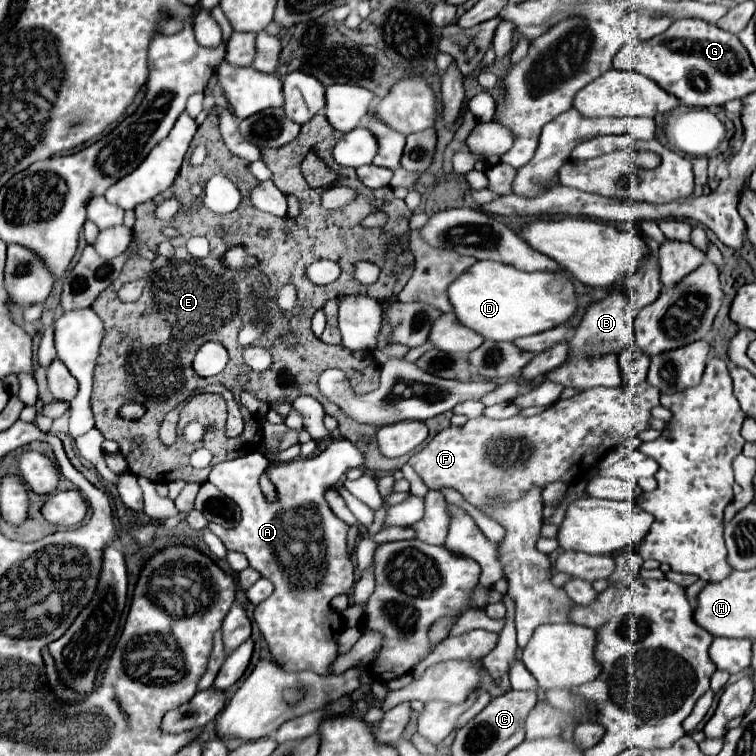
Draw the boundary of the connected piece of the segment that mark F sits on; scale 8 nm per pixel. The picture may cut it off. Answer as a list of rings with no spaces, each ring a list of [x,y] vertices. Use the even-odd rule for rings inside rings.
[[[647,380],[637,386],[589,388],[573,398],[555,402],[531,418],[513,416],[507,420],[491,420],[479,416],[465,426],[449,426],[433,436],[421,452],[415,452],[409,464],[427,488],[439,490],[451,486],[473,506],[483,506],[495,496],[501,500],[517,500],[533,486],[545,488],[555,480],[567,484],[577,482],[577,462],[579,476],[585,476],[609,450],[645,430],[651,418],[649,410],[657,404],[659,390],[649,386]]]

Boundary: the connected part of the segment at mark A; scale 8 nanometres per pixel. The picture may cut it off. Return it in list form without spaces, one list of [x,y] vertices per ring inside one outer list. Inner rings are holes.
[[[333,440],[329,448],[317,456],[273,464],[267,474],[279,496],[275,504],[267,504],[261,494],[261,466],[265,470],[269,464],[265,464],[265,458],[259,452],[251,452],[211,468],[209,482],[237,502],[241,522],[231,530],[221,528],[219,524],[209,524],[209,528],[221,538],[227,550],[243,552],[249,566],[275,584],[273,596],[255,608],[253,618],[261,628],[277,666],[285,672],[311,670],[319,676],[329,676],[331,664],[337,658],[337,636],[343,630],[343,620],[331,610],[329,602],[339,594],[351,592],[355,574],[351,560],[345,554],[349,526],[329,510],[323,492],[335,486],[347,471],[363,466],[363,454],[349,440]]]

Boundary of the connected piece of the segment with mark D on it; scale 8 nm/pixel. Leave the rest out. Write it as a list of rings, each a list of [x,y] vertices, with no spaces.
[[[491,260],[475,262],[465,270],[465,274],[449,284],[447,296],[457,320],[485,340],[515,340],[519,336],[539,334],[569,320],[577,308],[573,284],[561,272],[521,272]]]

